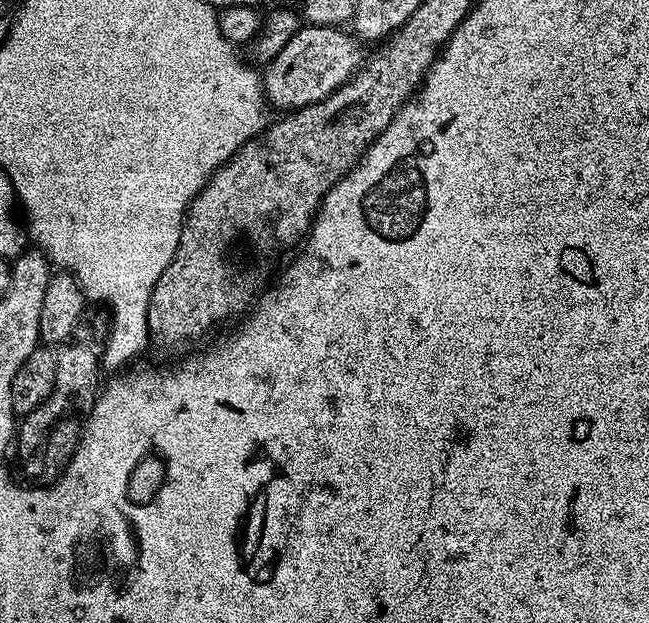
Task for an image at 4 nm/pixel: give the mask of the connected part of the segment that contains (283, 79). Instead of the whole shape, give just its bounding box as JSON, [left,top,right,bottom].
[262,25,366,110]

